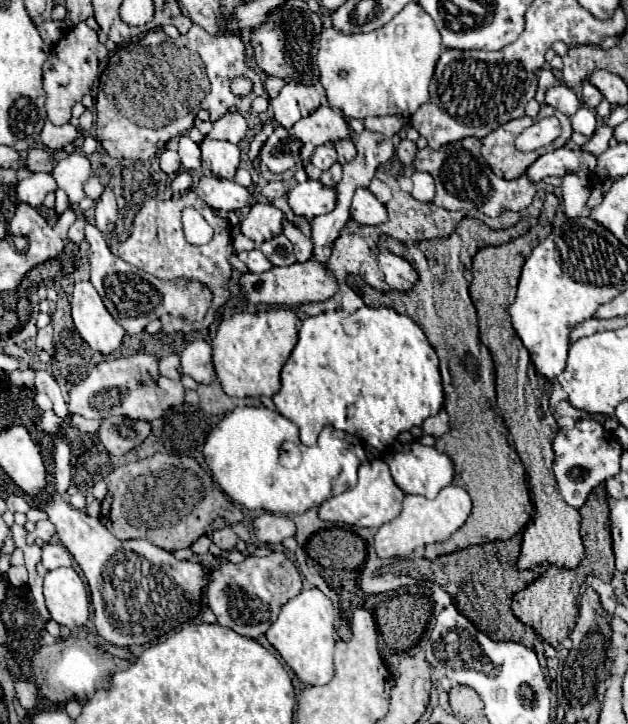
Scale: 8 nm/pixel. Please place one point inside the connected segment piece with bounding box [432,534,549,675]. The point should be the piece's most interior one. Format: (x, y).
(482, 579)

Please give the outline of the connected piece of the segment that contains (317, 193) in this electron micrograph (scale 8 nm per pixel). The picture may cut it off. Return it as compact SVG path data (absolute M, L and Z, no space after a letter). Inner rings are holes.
M306 180L288 192L288 204L296 216L312 220L336 206L336 190L322 186L318 180Z

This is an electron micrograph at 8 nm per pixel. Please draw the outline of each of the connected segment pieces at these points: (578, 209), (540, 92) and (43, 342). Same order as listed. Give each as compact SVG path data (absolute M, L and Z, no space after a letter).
M566 174L562 178L562 200L568 218L576 218L586 212L586 200L590 196L588 180L582 180L578 174Z
M543 69L540 71L538 75L538 89L536 92L536 100L540 102L540 104L544 104L544 94L548 88L553 86L555 83L554 74L551 70Z
M53 325L38 330L38 338L36 338L36 346L42 350L52 350L54 347L53 342Z

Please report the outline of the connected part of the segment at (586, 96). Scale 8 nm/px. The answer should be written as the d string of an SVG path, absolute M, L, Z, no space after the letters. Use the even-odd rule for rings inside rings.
M584 82L582 84L582 100L588 108L596 108L602 100L602 92L596 86L592 86L590 82Z

